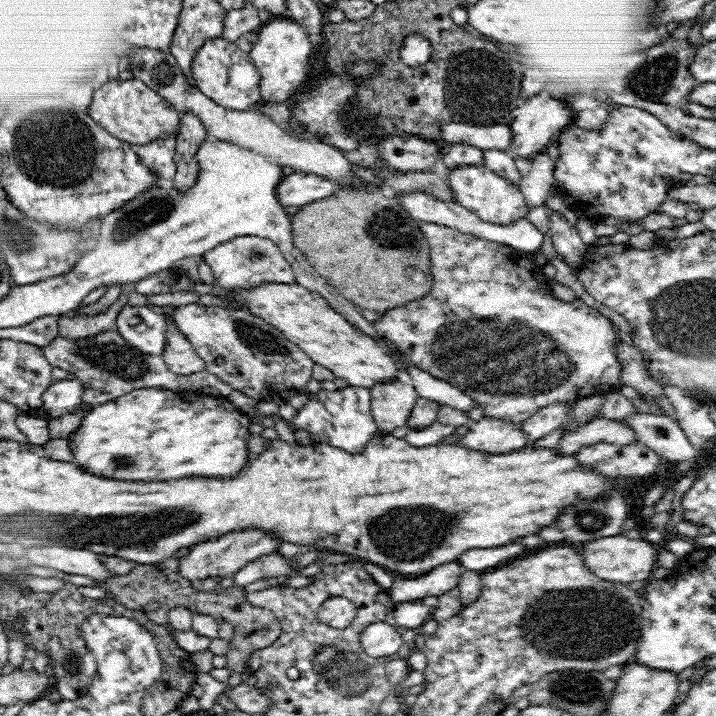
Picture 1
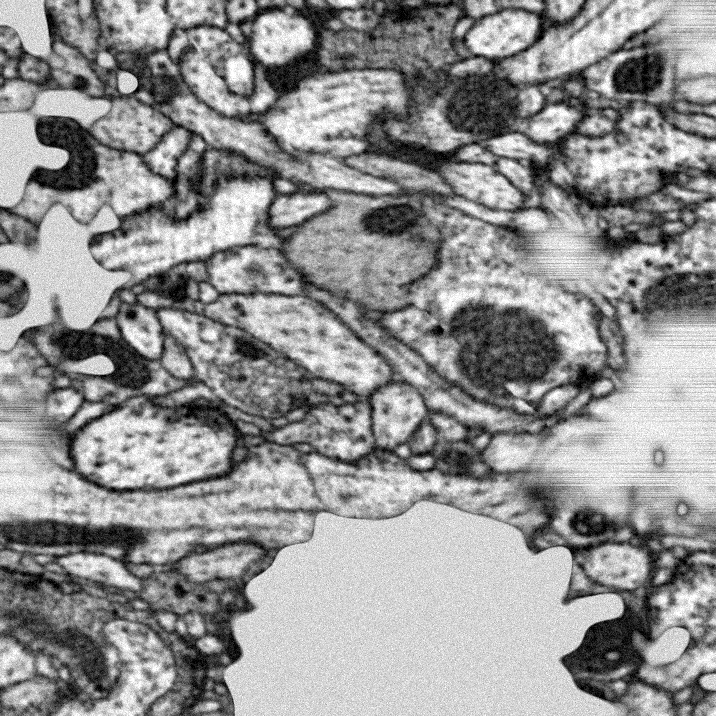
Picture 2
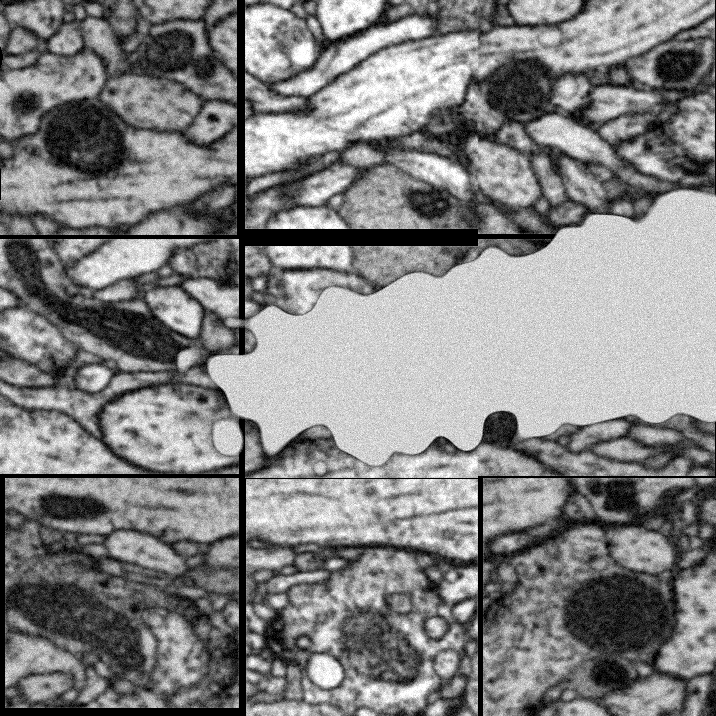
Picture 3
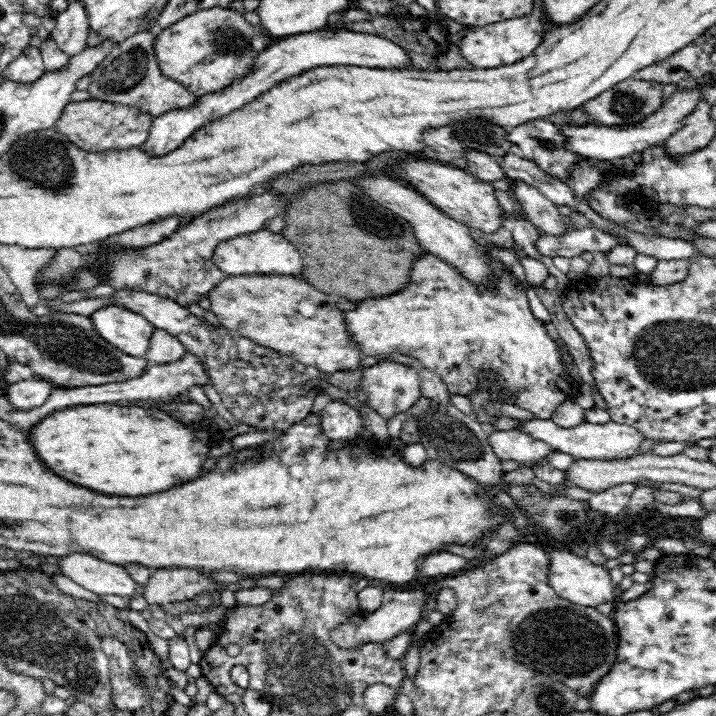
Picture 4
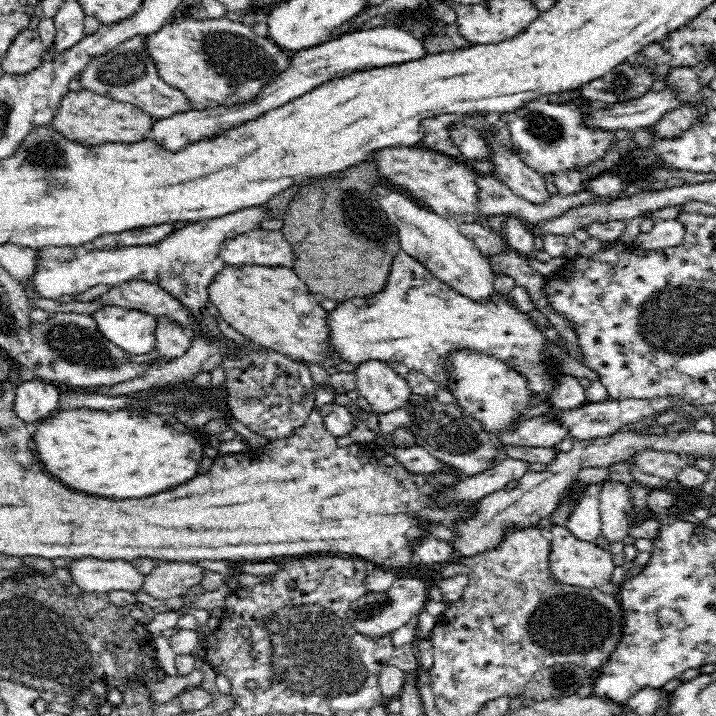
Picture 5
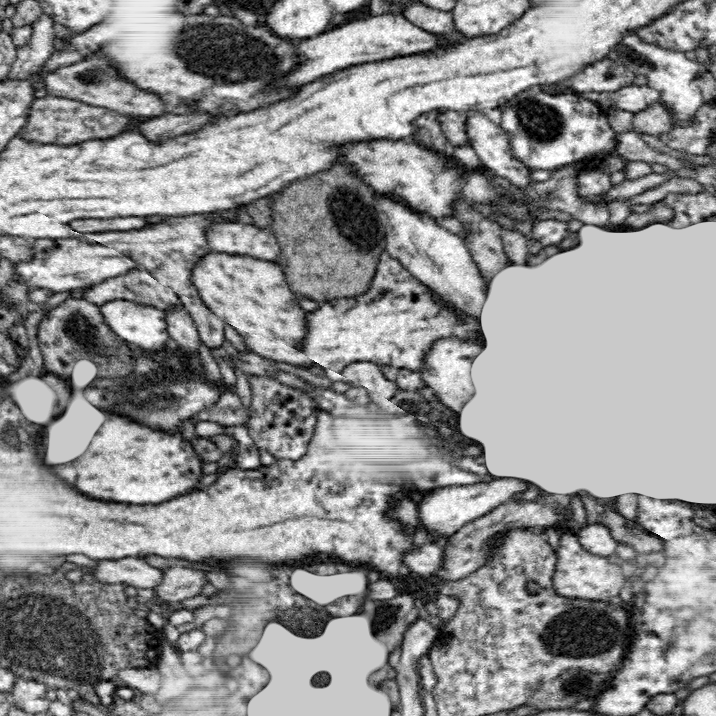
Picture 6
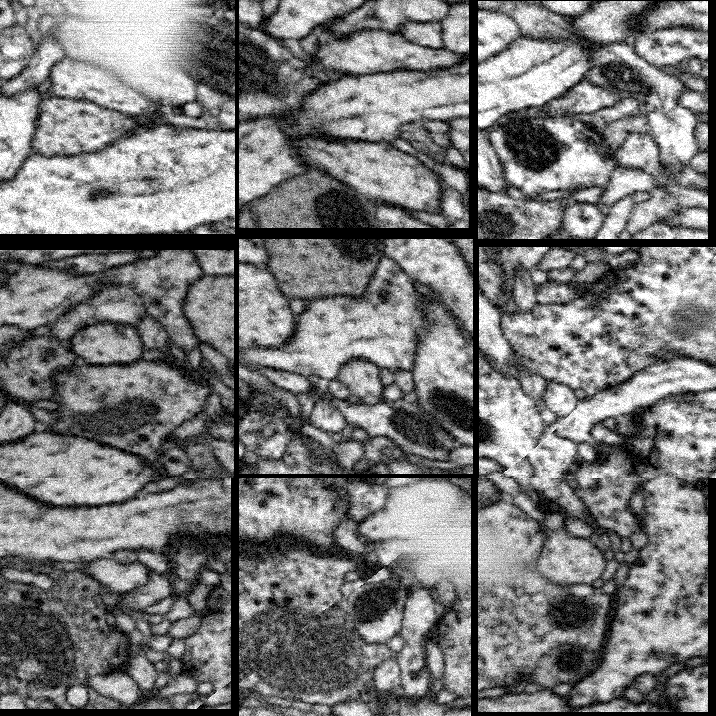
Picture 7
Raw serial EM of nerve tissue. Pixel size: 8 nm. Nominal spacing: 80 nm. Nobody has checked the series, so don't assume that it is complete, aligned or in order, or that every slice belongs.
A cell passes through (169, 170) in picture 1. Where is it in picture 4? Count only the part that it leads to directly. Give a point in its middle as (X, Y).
(288, 57)

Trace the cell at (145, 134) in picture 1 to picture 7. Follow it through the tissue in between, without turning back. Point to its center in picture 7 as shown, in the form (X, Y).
(65, 127)

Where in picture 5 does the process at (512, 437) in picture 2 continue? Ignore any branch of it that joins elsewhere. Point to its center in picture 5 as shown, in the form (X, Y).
(541, 432)

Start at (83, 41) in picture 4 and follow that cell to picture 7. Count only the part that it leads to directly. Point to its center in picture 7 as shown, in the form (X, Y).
(36, 74)

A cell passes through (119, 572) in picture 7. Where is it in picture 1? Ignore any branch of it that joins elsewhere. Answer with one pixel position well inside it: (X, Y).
(70, 561)

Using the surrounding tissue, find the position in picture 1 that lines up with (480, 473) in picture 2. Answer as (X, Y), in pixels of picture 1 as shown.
(473, 455)

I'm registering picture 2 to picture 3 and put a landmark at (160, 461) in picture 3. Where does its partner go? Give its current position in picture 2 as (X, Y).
(123, 485)

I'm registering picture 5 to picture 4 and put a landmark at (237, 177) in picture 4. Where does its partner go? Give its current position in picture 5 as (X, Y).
(244, 182)

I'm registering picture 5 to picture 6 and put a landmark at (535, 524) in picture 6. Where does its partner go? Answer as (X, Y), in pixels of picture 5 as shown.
(524, 513)

